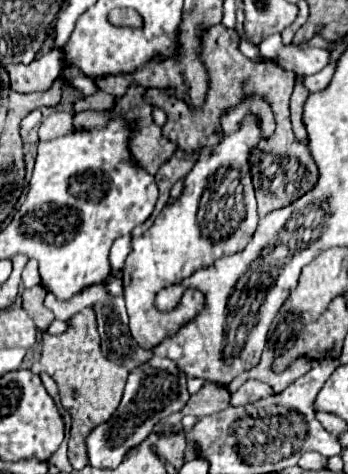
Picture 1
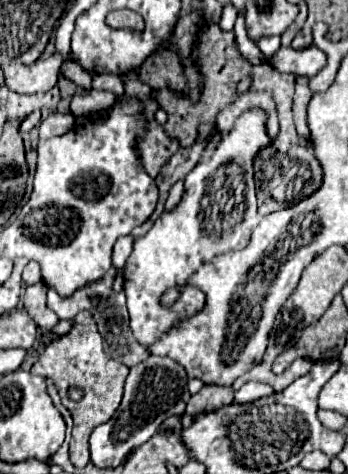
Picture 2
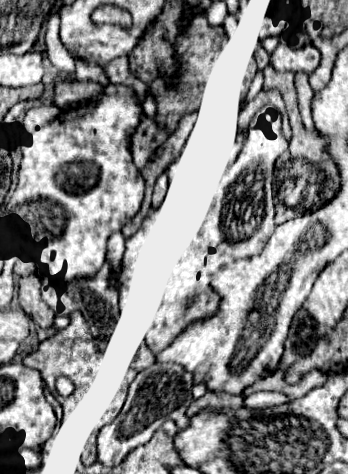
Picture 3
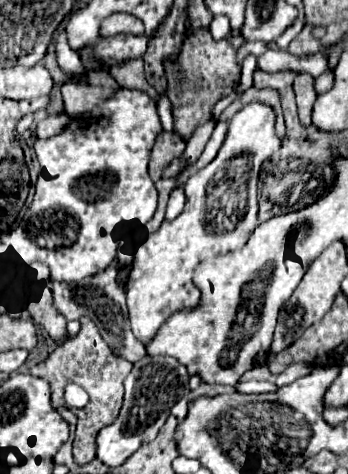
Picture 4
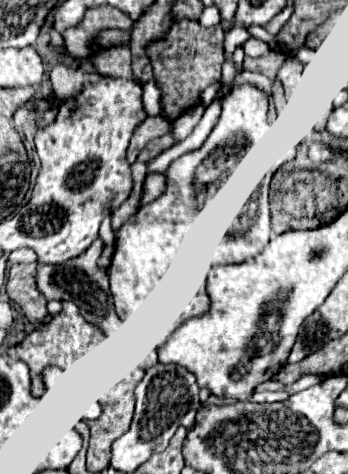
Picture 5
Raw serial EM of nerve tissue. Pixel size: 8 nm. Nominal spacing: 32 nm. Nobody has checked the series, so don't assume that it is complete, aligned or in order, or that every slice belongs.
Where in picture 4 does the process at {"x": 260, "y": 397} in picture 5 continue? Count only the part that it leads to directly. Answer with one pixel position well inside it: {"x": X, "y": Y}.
{"x": 251, "y": 388}

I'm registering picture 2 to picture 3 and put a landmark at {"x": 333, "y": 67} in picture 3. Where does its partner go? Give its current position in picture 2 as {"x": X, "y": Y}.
{"x": 339, "y": 71}

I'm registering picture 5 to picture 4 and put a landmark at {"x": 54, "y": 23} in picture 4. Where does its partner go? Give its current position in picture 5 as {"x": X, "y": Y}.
{"x": 43, "y": 6}

